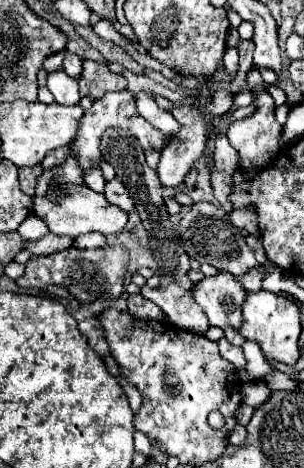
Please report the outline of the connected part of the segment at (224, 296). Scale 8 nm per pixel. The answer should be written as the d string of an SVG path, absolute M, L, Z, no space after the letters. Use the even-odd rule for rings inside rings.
M220 271L214 277L204 277L202 281L194 283L190 293L206 313L210 325L224 329L226 339L232 345L242 347L246 339L238 335L238 329L248 291L244 291L240 281L228 271Z

